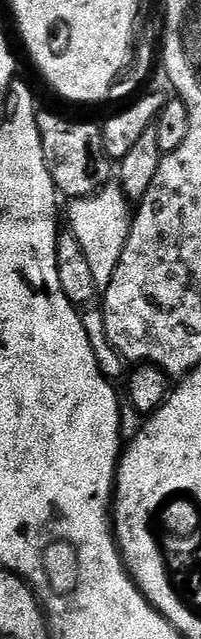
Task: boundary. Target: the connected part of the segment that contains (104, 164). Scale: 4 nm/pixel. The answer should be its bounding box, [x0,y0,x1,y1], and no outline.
[38,109,112,200]

